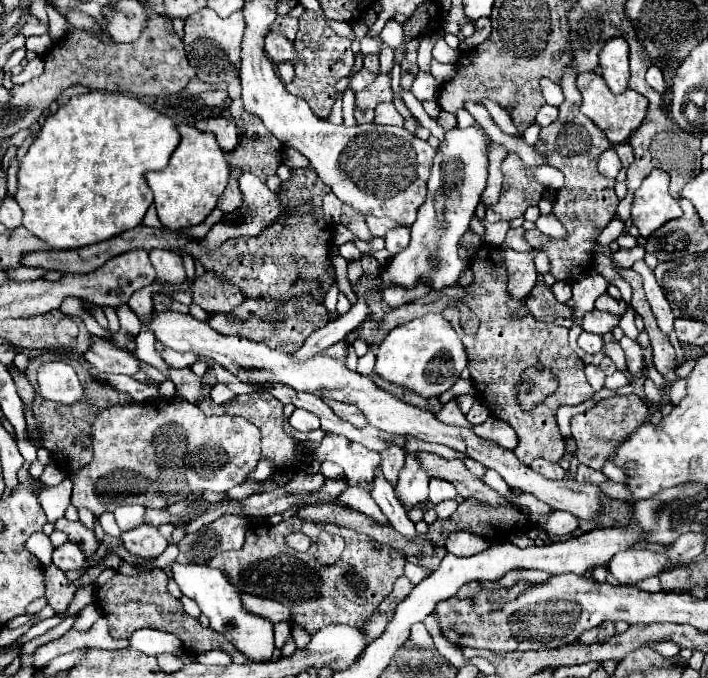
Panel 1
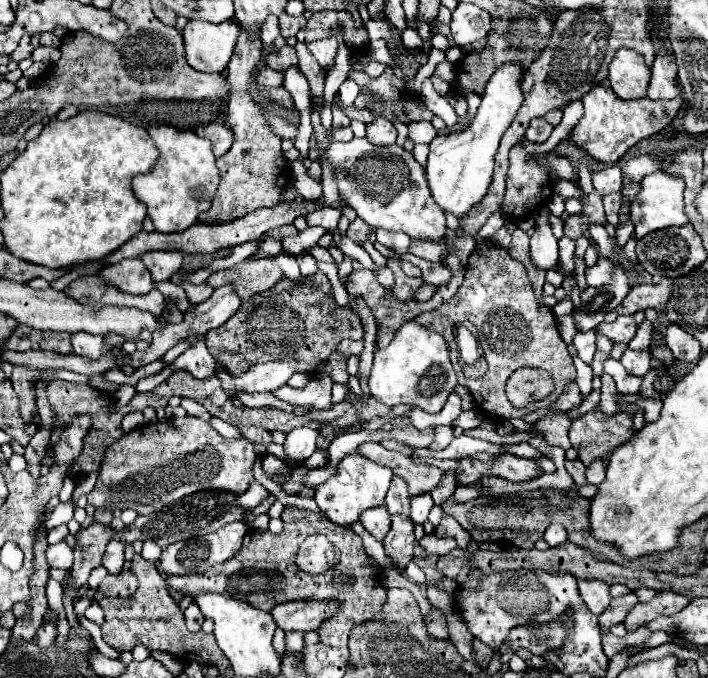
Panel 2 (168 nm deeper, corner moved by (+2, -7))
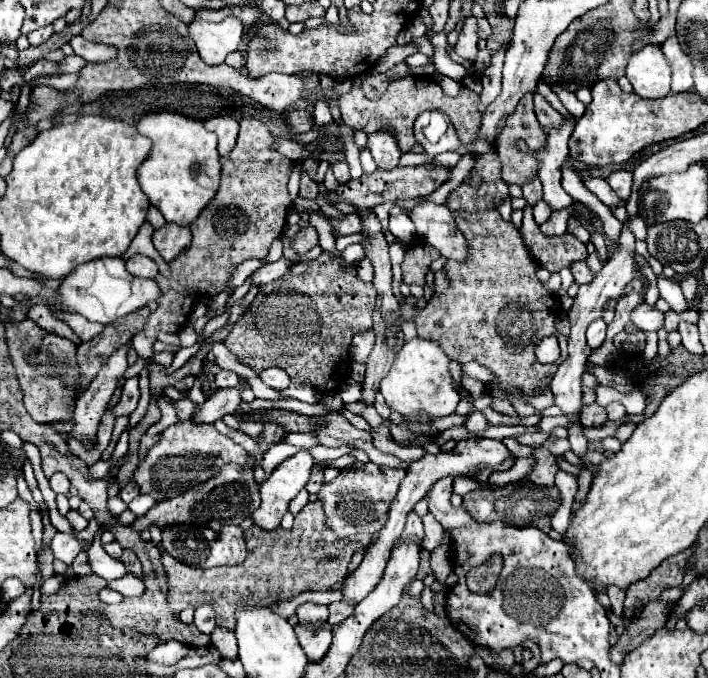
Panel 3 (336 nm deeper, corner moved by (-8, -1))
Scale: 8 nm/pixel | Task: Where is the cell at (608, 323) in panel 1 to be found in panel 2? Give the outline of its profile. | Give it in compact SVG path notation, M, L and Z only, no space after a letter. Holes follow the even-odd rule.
M622 315L618 317L614 323L602 323L600 327L596 327L600 333L604 333L610 341L614 343L630 343L632 337L638 331L638 325L634 321L632 315Z

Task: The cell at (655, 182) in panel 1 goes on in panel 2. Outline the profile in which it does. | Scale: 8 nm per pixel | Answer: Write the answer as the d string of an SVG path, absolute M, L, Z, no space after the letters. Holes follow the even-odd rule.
M656 171L652 175L646 175L642 179L642 189L636 197L636 201L630 207L630 219L634 223L634 235L640 239L650 231L658 231L664 227L672 227L672 225L684 225L688 223L688 217L684 213L684 179L664 173L664 171Z

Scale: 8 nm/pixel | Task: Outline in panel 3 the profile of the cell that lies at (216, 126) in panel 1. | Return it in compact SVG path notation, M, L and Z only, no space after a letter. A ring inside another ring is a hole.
M212 117L204 121L204 127L208 131L214 131L218 135L218 153L226 155L236 145L238 137L238 121L233 117Z

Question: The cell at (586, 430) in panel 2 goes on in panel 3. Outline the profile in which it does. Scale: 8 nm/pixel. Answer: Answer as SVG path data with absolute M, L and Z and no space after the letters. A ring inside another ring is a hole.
M590 405L580 411L580 423L584 427L602 427L606 423L606 419L608 419L606 409L602 409L598 405Z

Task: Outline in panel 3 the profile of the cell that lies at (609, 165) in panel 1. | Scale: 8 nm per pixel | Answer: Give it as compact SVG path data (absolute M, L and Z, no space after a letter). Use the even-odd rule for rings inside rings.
M618 169L618 171L612 171L608 177L606 177L606 183L616 191L616 195L626 201L628 195L630 195L630 189L632 189L632 173L626 171L626 169Z

